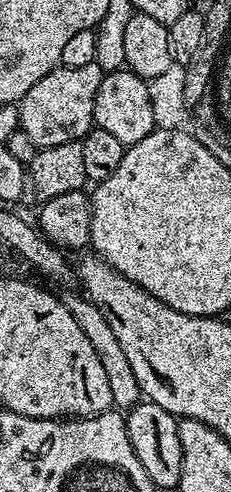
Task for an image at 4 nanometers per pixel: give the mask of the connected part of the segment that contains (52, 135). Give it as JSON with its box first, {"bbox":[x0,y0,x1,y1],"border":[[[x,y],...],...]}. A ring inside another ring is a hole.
{"bbox":[17,61,103,149],"border":[[[92,61],[87,63],[87,67],[71,67],[70,69],[58,67],[47,75],[43,75],[43,79],[39,79],[39,83],[35,83],[35,87],[31,87],[27,95],[23,95],[23,99],[17,105],[21,120],[20,129],[31,139],[31,143],[37,145],[38,149],[59,147],[63,143],[80,141],[82,137],[89,134],[90,129],[94,128],[95,91],[99,91],[99,83],[103,76],[103,69],[99,66],[97,61]]]}

